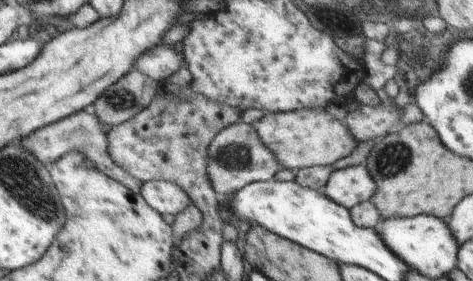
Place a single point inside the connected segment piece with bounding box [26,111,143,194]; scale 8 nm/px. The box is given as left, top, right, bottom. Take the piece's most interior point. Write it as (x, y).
(82, 132)

